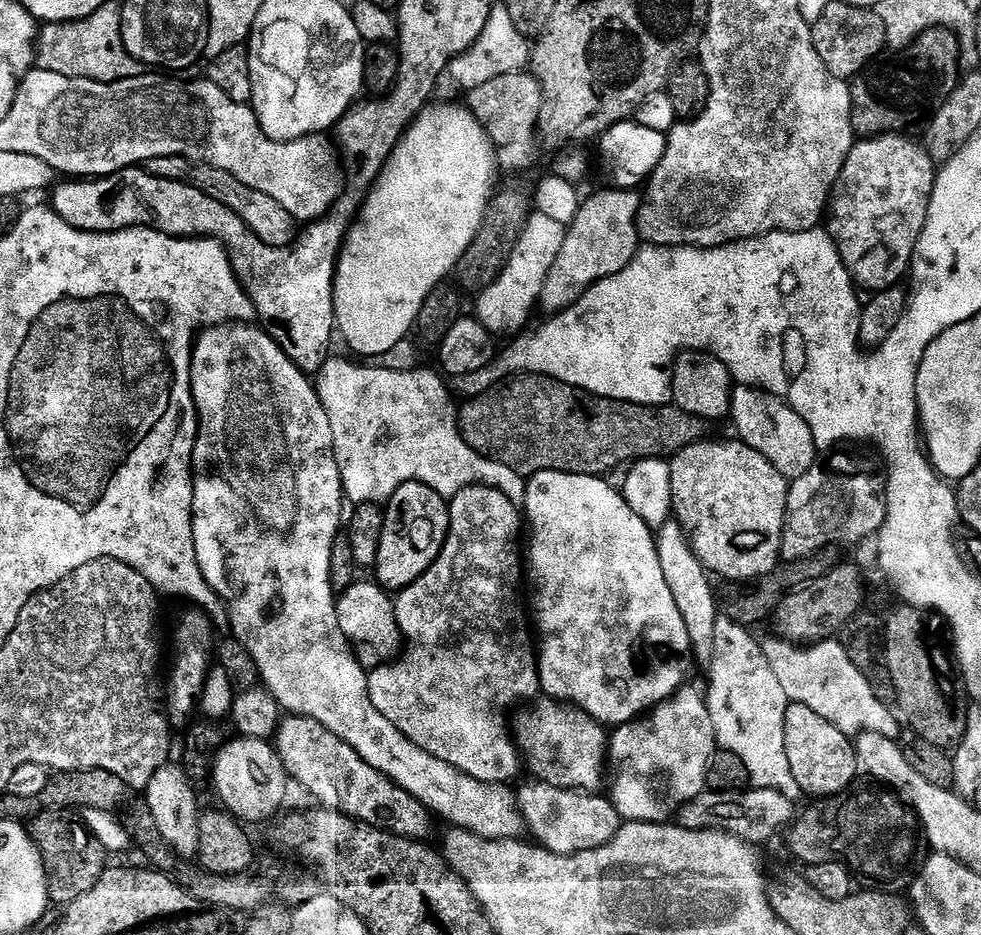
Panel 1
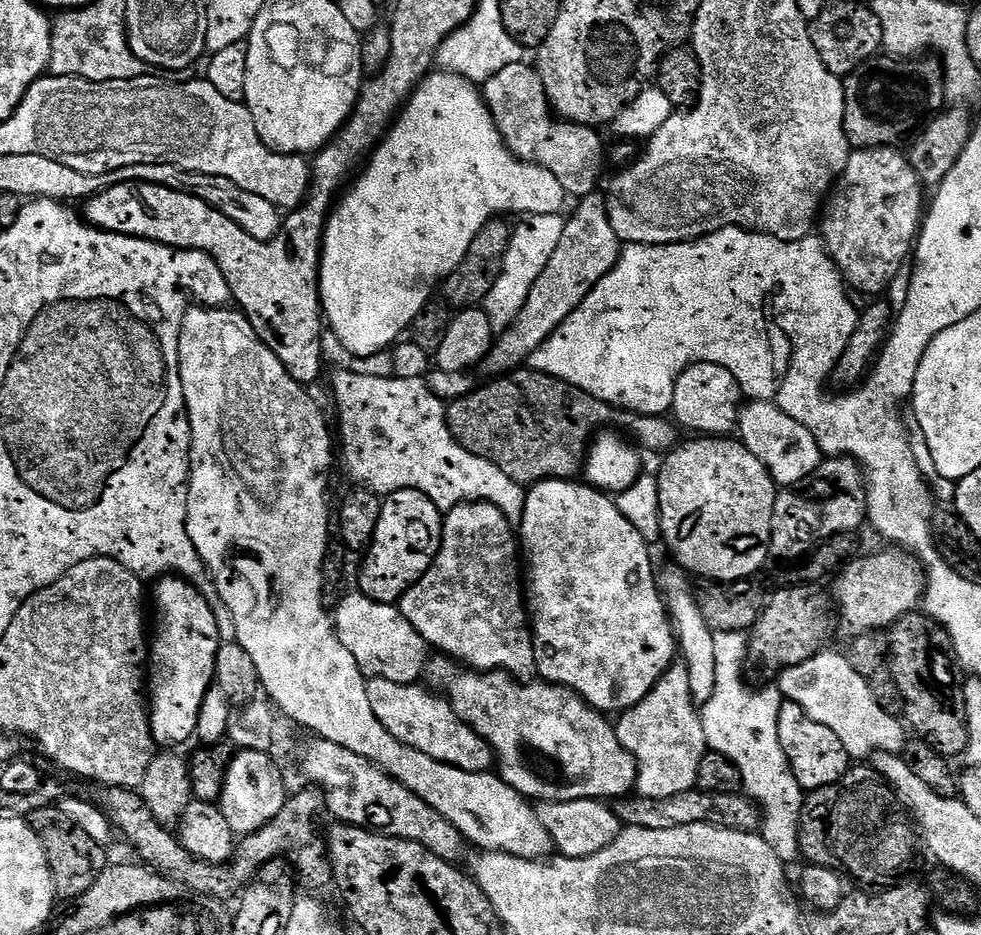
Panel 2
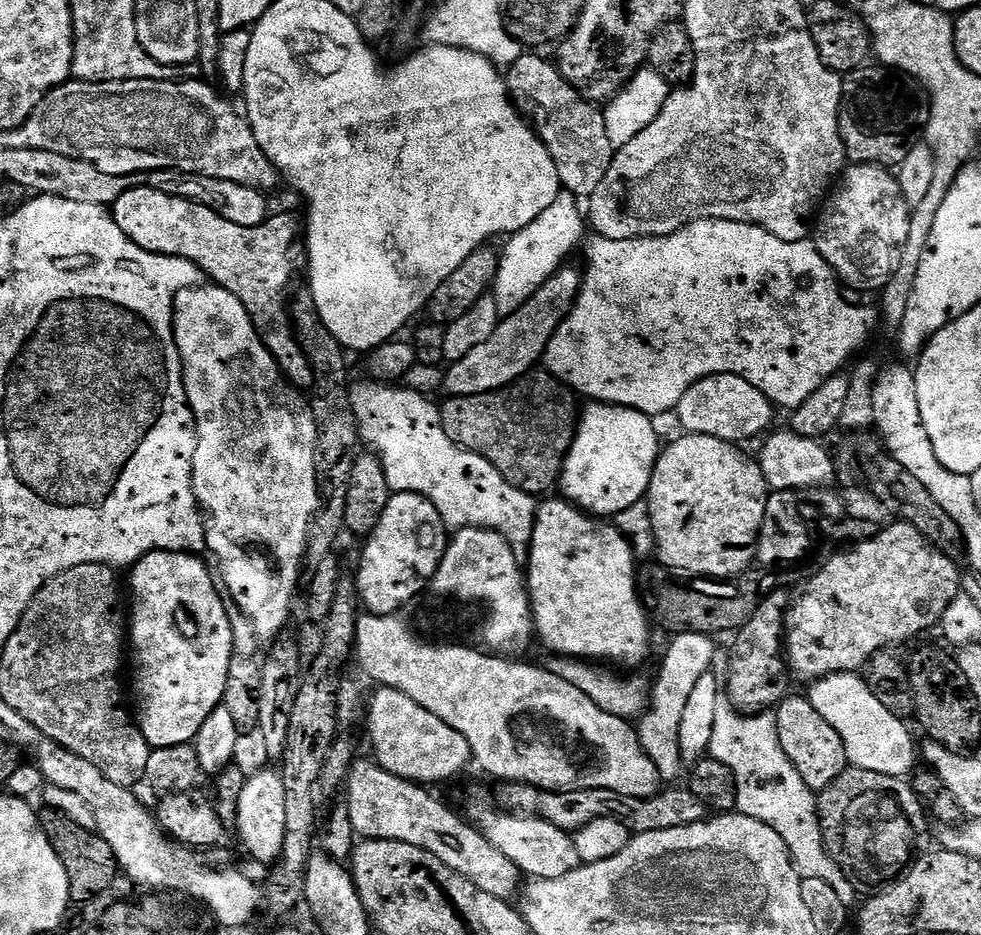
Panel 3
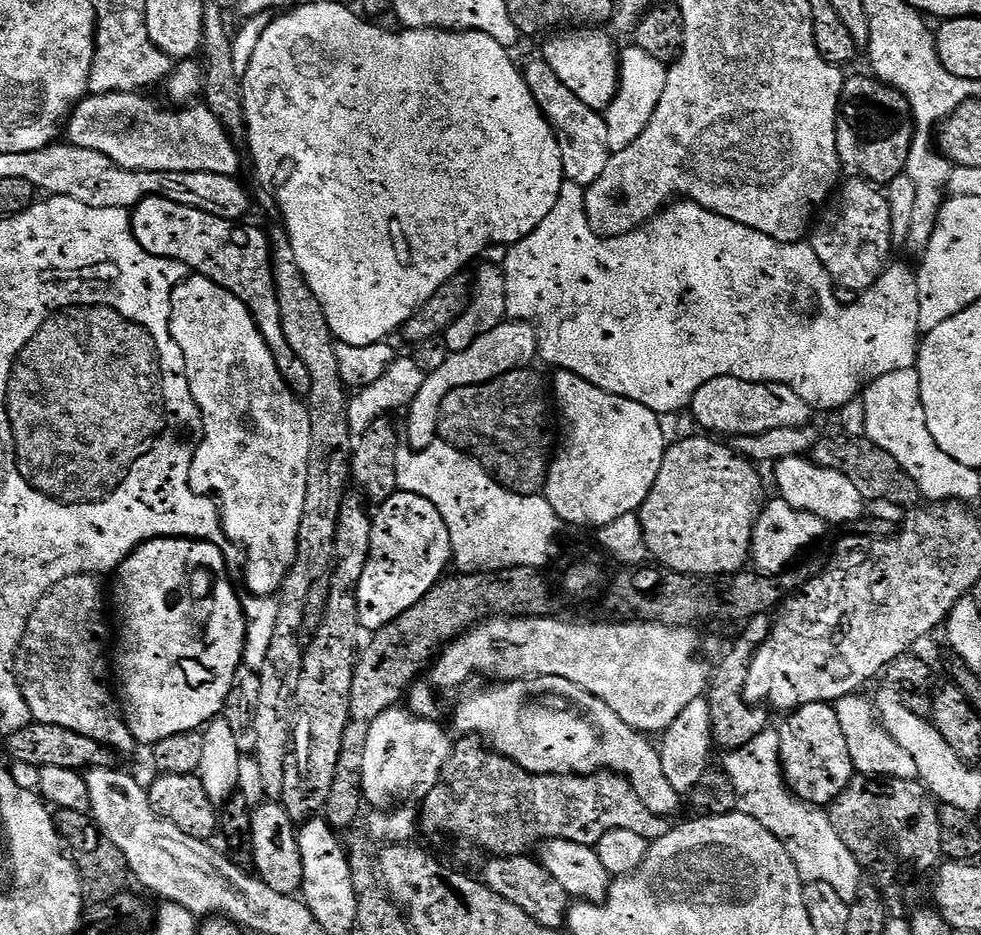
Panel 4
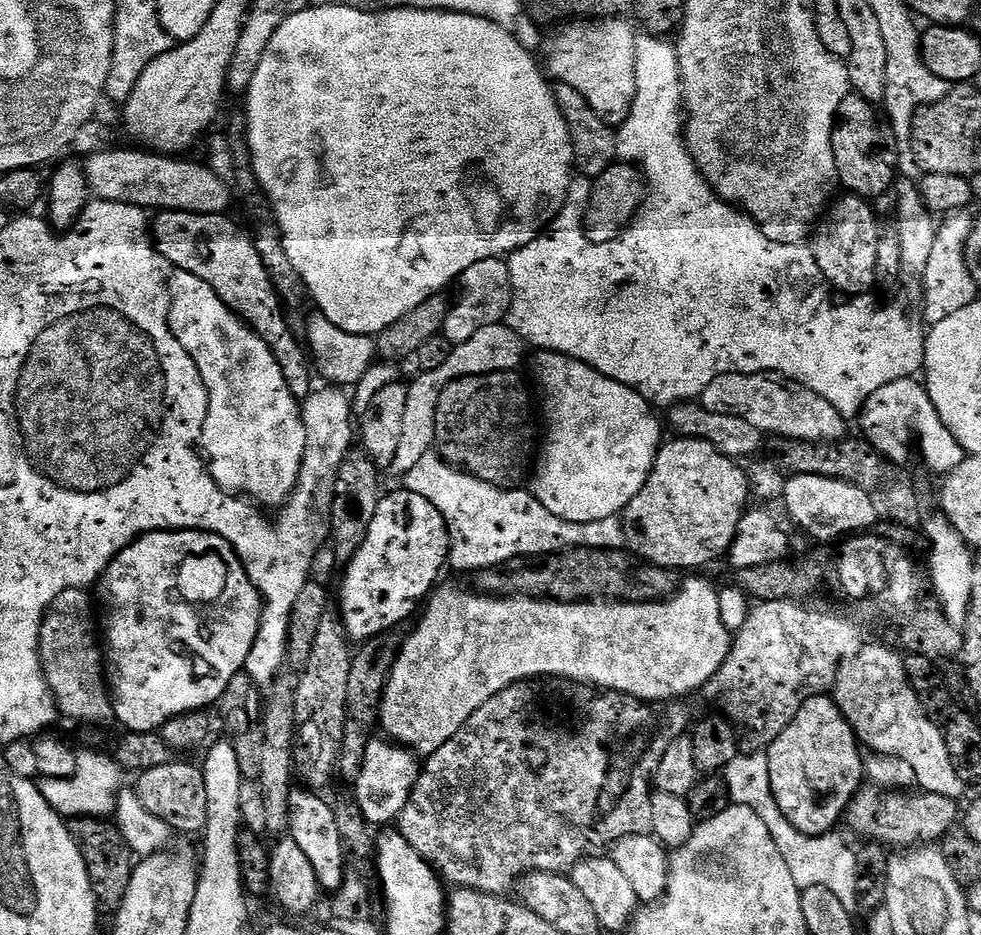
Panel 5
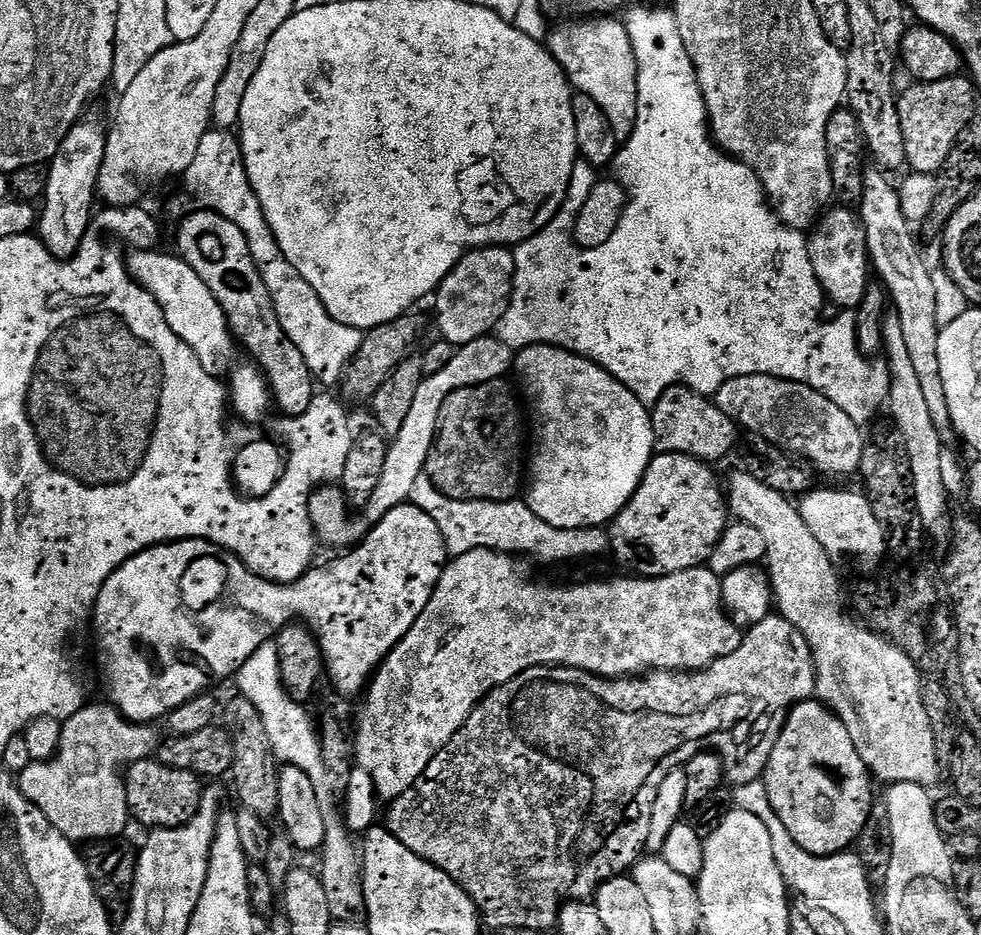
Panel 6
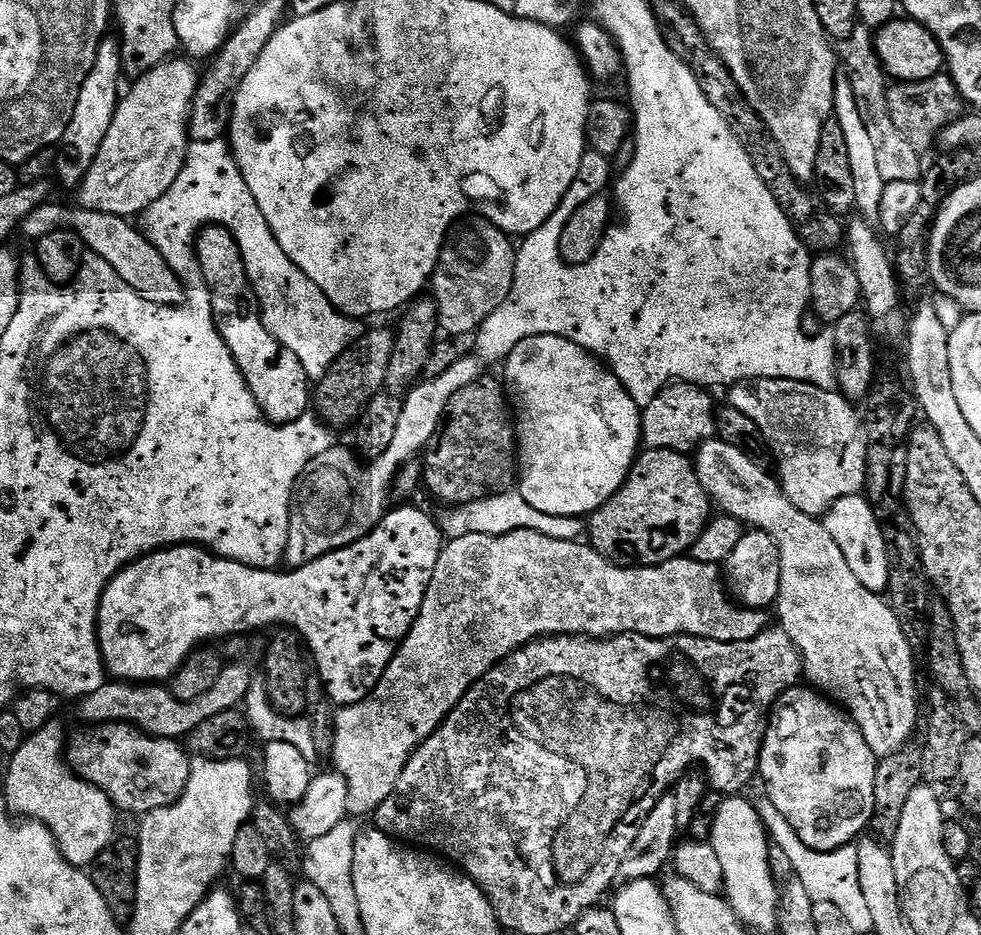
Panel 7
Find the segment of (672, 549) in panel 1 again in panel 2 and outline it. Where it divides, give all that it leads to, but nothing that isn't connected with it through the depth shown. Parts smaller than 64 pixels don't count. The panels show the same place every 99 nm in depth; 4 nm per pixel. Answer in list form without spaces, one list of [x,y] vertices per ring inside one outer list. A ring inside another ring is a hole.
[[[671,565],[672,568],[663,572],[658,578],[661,593],[668,605],[670,617],[673,619],[673,627],[677,634],[678,648],[683,660],[687,665],[687,673],[690,675],[691,697],[697,707],[701,708],[713,697],[717,663],[715,661],[714,638],[712,628],[702,617],[699,601],[694,590],[690,588],[691,579],[679,565]]]

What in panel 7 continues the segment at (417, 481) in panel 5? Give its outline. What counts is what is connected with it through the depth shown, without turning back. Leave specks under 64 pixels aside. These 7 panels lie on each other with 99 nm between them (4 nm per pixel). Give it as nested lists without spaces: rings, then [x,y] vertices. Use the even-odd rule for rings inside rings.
[[[507,490],[499,495],[488,496],[484,500],[472,501],[460,507],[453,507],[444,517],[439,517],[438,523],[443,535],[448,540],[457,540],[466,534],[490,534],[501,536],[514,530],[534,531],[558,540],[580,540],[585,535],[586,524],[578,516],[551,516],[534,510],[521,498],[519,491]]]

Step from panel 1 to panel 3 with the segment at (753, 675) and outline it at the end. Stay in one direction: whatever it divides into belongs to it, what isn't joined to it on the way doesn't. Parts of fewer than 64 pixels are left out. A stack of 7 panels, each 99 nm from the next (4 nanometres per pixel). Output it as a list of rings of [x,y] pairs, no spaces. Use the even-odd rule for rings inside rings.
[[[721,699],[714,717],[714,730],[707,755],[730,766],[734,782],[738,782],[736,812],[770,826],[770,830],[774,830],[774,834],[786,842],[788,853],[792,855],[792,865],[796,867],[801,880],[822,878],[822,882],[834,886],[834,891],[844,904],[855,905],[856,888],[848,881],[849,873],[824,845],[816,809],[817,793],[806,786],[806,782],[802,782],[802,774],[794,770],[790,758],[786,758],[786,750],[782,750],[775,711],[744,716],[734,711],[728,699]]]

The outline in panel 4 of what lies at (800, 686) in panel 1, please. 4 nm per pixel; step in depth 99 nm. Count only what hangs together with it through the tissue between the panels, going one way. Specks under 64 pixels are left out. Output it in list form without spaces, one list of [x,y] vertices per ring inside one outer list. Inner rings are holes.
[[[853,694],[835,701],[838,723],[842,725],[842,734],[846,734],[846,746],[850,746],[852,767],[859,775],[878,776],[893,780],[915,780],[918,777],[918,765],[914,758],[894,742],[880,722],[871,699],[863,700],[863,695]]]

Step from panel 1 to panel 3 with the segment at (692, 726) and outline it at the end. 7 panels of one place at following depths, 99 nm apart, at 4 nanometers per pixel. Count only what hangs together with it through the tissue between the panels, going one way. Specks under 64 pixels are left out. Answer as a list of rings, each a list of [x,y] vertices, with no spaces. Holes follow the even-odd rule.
[[[682,632],[671,637],[672,645],[664,652],[664,661],[660,664],[660,673],[656,684],[650,688],[650,707],[639,717],[638,735],[644,753],[652,759],[661,781],[672,782],[682,769],[679,748],[679,730],[682,714],[685,713],[686,700],[693,693],[698,678],[713,667],[712,659],[716,656],[716,640],[703,636],[700,632]]]

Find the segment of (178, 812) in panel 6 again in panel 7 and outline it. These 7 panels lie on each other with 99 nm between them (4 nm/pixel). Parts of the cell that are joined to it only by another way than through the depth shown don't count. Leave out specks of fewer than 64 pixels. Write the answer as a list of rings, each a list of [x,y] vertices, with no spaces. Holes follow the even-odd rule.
[[[106,722],[93,727],[92,732],[84,732],[67,745],[66,759],[69,768],[81,780],[94,785],[112,799],[112,804],[121,813],[133,812],[136,818],[143,818],[148,812],[169,808],[178,802],[180,795],[186,790],[186,782],[190,782],[192,760],[180,740],[162,740],[153,738],[124,722]]]

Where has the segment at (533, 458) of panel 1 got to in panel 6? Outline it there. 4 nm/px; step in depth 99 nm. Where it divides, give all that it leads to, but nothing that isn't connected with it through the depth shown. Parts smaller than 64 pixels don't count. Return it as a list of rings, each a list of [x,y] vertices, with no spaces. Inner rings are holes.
[[[503,379],[474,384],[470,388],[456,388],[442,402],[436,427],[436,443],[427,456],[424,474],[440,492],[455,500],[516,500],[521,482],[526,476],[526,416],[518,410],[513,392],[504,388]]]

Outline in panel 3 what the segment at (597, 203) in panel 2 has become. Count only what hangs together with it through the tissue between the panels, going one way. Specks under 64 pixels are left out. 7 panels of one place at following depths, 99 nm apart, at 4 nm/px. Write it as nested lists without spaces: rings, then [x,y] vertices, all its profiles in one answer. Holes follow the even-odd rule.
[[[562,266],[537,290],[529,300],[507,313],[500,324],[479,346],[470,350],[466,358],[458,358],[447,365],[448,373],[444,376],[445,393],[448,396],[469,396],[486,394],[502,386],[510,386],[522,374],[533,371],[543,361],[550,338],[558,330],[562,321],[572,313],[572,307],[580,293],[582,272],[578,267]]]

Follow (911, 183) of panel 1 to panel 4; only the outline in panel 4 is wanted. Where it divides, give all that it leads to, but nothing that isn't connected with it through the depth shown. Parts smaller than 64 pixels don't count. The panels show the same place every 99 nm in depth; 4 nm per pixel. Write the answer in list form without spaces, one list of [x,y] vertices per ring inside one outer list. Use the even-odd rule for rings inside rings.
[[[845,179],[831,203],[819,213],[810,243],[837,289],[845,288],[852,294],[865,292],[880,280],[894,255],[887,195],[868,180]]]

